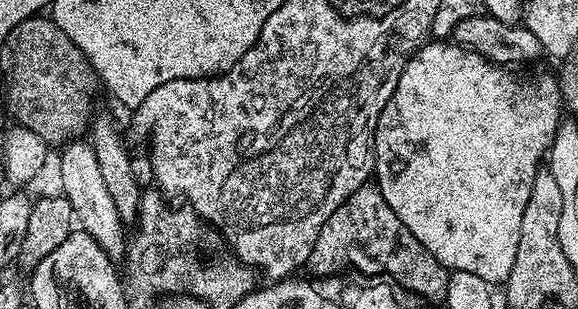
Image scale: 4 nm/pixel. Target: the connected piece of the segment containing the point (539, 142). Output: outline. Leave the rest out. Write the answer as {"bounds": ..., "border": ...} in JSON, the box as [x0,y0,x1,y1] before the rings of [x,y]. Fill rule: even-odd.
{"bounds":[374,41,562,285],"border":[[[429,41],[409,58],[408,64],[402,69],[402,77],[398,77],[398,85],[390,101],[386,101],[386,109],[382,109],[376,126],[374,183],[379,187],[386,205],[398,213],[398,221],[402,221],[402,225],[406,225],[406,229],[410,229],[410,233],[414,233],[414,237],[418,237],[425,249],[449,272],[474,273],[474,277],[482,277],[482,281],[490,285],[503,284],[510,277],[510,269],[514,269],[514,257],[518,257],[518,237],[522,233],[522,213],[526,213],[526,201],[530,201],[530,189],[534,185],[536,172],[545,162],[552,142],[556,140],[556,130],[562,122],[559,78],[552,74],[519,79],[512,71],[515,70],[492,63],[477,51],[462,47],[455,41]]]}

